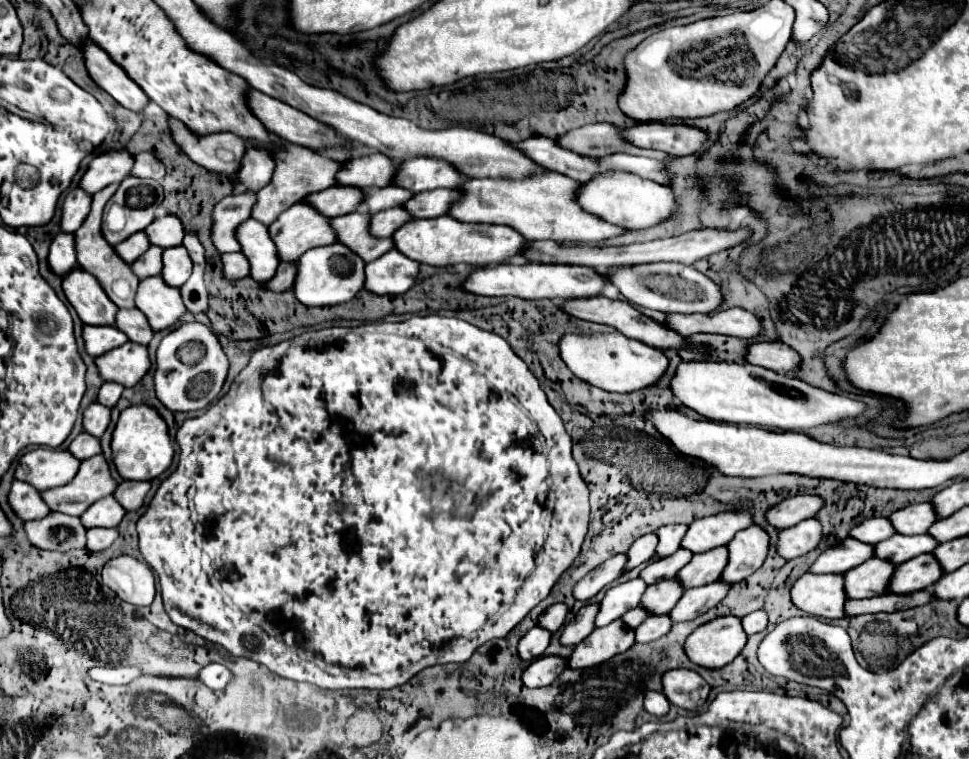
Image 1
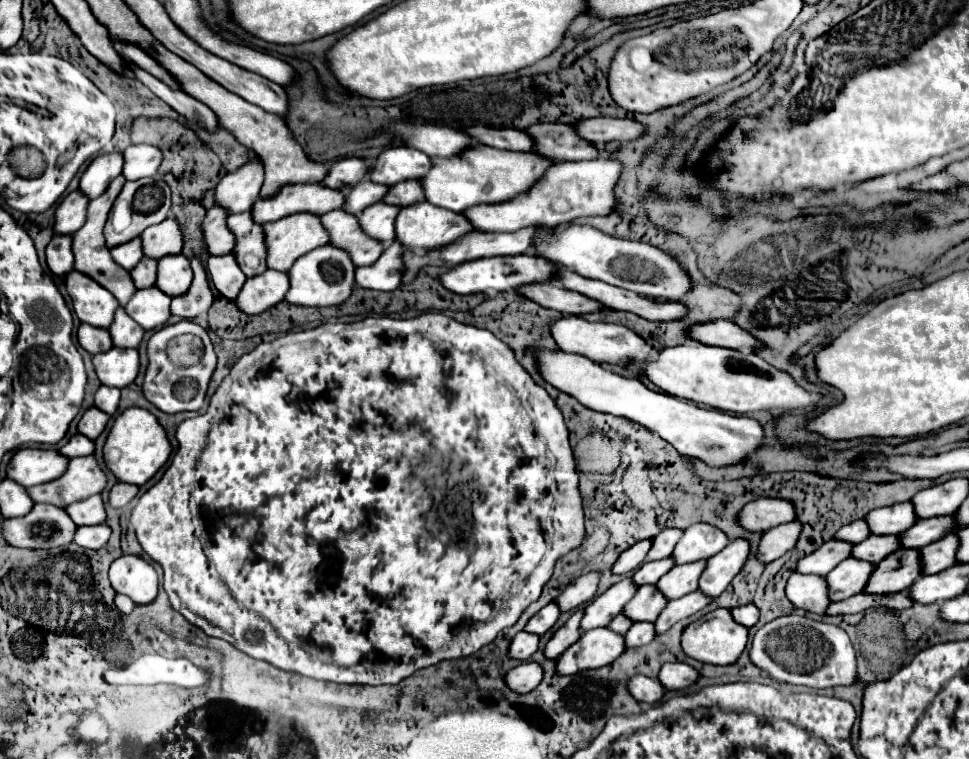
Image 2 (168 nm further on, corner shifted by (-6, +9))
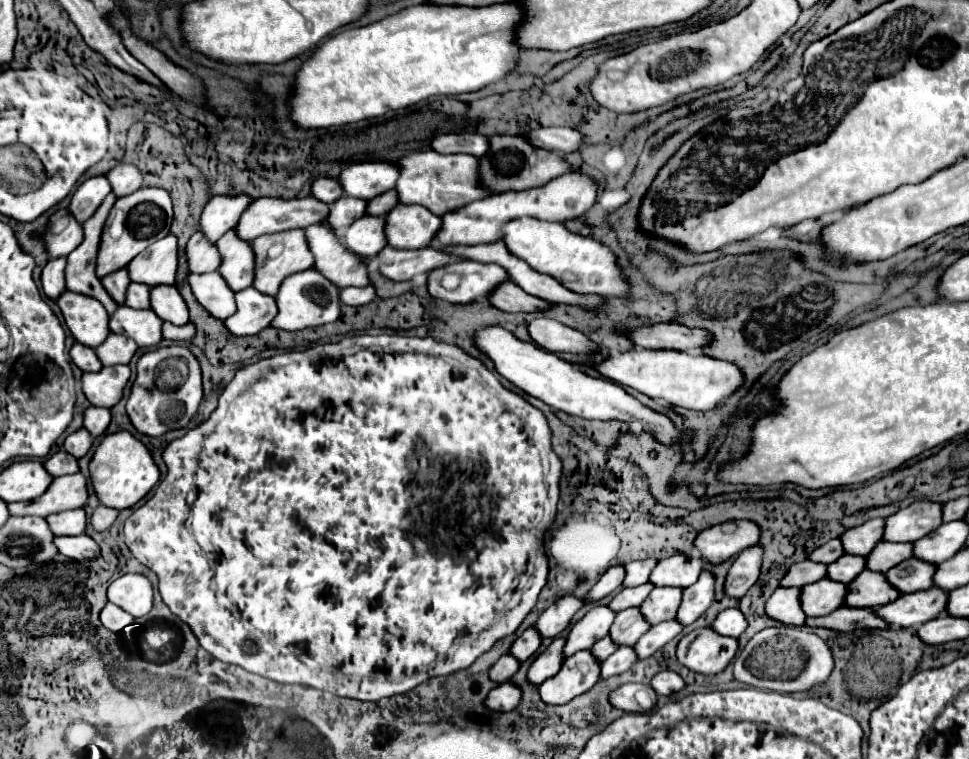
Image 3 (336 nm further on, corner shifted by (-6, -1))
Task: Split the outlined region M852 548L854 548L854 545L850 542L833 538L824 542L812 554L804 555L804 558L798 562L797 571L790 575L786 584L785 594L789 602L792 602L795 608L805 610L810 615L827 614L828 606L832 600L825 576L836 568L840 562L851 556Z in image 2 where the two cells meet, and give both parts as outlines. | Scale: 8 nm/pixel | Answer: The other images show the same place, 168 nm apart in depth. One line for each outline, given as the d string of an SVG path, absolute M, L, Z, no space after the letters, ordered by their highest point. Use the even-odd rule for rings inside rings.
M836 538L827 540L815 552L804 555L804 558L800 559L797 565L797 572L825 577L840 562L851 556L852 548L854 548L854 545L846 540Z
M793 572L786 584L785 594L795 608L805 610L810 615L827 614L832 602L828 581L817 574Z

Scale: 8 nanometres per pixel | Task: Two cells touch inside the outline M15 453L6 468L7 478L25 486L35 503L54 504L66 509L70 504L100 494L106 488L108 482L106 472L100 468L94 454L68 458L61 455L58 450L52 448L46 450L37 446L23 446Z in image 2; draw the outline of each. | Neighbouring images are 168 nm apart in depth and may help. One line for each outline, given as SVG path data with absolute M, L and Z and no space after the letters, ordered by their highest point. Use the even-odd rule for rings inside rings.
M23 446L17 449L6 468L8 477L26 489L63 476L71 458L52 448Z
M89 454L71 458L66 472L57 480L31 486L27 491L35 503L54 504L66 509L70 504L103 492L108 482L106 476L96 456Z

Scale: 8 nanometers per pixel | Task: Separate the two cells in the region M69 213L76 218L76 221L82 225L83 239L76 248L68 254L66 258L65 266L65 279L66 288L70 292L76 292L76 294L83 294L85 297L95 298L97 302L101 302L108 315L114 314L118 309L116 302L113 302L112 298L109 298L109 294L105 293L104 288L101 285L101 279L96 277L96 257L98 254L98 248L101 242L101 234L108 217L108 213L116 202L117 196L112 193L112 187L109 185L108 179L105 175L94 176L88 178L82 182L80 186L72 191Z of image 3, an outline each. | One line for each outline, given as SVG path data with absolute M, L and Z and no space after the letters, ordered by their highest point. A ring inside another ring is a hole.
M105 175L88 178L72 191L68 211L81 225L96 212L104 198L111 193L112 187Z
M114 193L108 194L104 201L101 202L100 206L98 206L96 212L83 222L83 239L76 248L68 254L66 258L66 266L65 266L65 279L66 279L66 288L70 292L76 292L76 294L83 294L85 297L90 296L90 298L95 298L97 302L101 302L101 305L104 306L106 313L108 315L114 314L115 310L118 309L118 305L116 302L113 302L112 298L109 298L109 294L105 293L104 288L101 285L101 279L96 277L96 257L98 254L98 248L101 242L101 234L104 228L104 224L106 222L106 218L108 217L108 213L111 208L114 206L116 202L117 196Z

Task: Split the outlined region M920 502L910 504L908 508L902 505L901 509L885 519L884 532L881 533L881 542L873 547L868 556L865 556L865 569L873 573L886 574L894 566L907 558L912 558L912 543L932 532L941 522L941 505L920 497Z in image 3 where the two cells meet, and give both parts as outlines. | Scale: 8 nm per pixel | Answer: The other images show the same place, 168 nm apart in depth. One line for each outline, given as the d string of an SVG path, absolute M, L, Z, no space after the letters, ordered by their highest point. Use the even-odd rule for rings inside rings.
M920 497L920 502L910 504L885 519L881 541L893 543L913 543L932 532L941 522L941 505Z
M879 542L865 556L865 569L873 573L886 574L894 566L912 558L912 543Z

